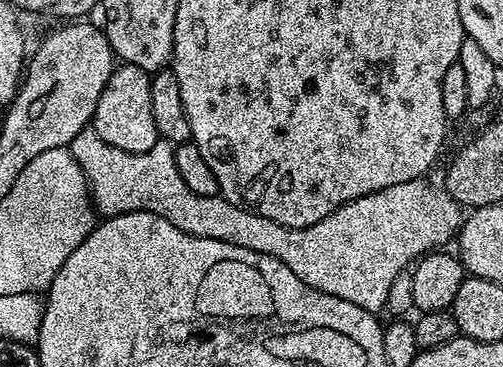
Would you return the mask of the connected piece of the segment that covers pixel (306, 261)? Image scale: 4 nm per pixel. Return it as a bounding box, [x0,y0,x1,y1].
[66,125,462,313]

